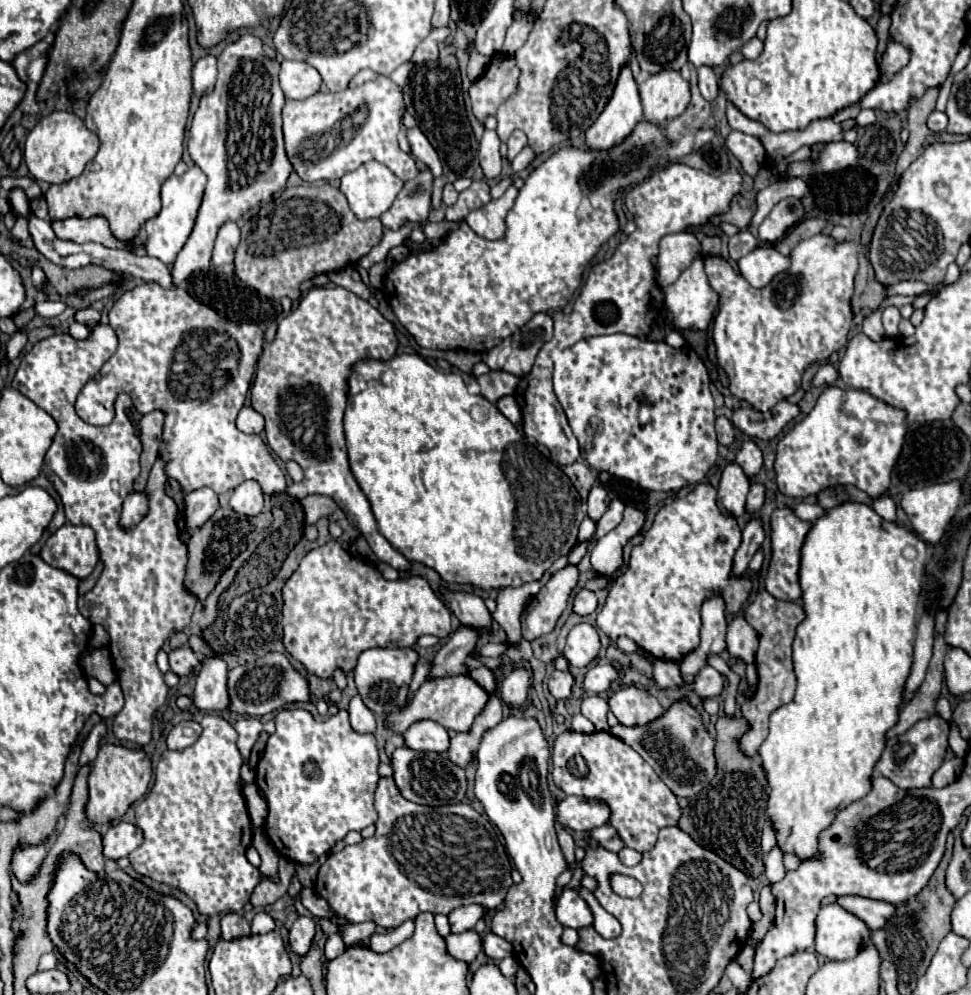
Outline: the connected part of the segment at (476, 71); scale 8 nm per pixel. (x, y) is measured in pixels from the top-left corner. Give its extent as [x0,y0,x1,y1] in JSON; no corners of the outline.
[468,53,486,81]

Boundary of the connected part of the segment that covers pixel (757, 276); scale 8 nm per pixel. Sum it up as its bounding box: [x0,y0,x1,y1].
[738,245,790,289]

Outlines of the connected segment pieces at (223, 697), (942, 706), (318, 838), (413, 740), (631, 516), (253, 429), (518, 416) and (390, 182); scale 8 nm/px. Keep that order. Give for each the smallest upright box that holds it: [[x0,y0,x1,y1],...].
[[192,657,230,711],[936,697,952,721],[256,709,380,865],[406,721,450,753],[590,507,646,577],[236,407,264,433],[496,395,522,425],[340,161,402,219]]

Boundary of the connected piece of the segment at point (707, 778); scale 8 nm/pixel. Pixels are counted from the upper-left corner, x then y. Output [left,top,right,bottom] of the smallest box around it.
[610,701,716,797]

